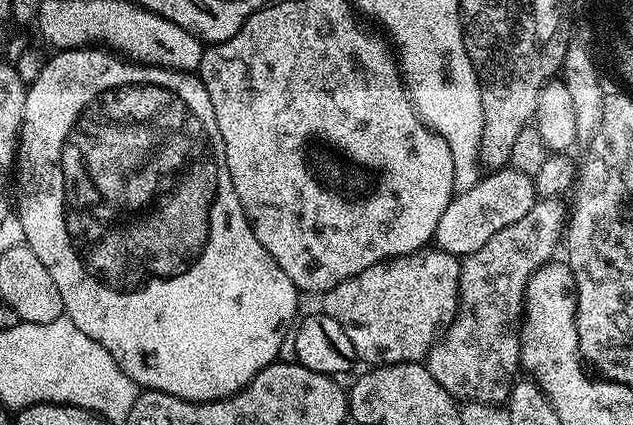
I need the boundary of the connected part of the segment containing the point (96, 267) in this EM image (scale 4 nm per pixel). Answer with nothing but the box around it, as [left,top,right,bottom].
[17,48,301,402]

